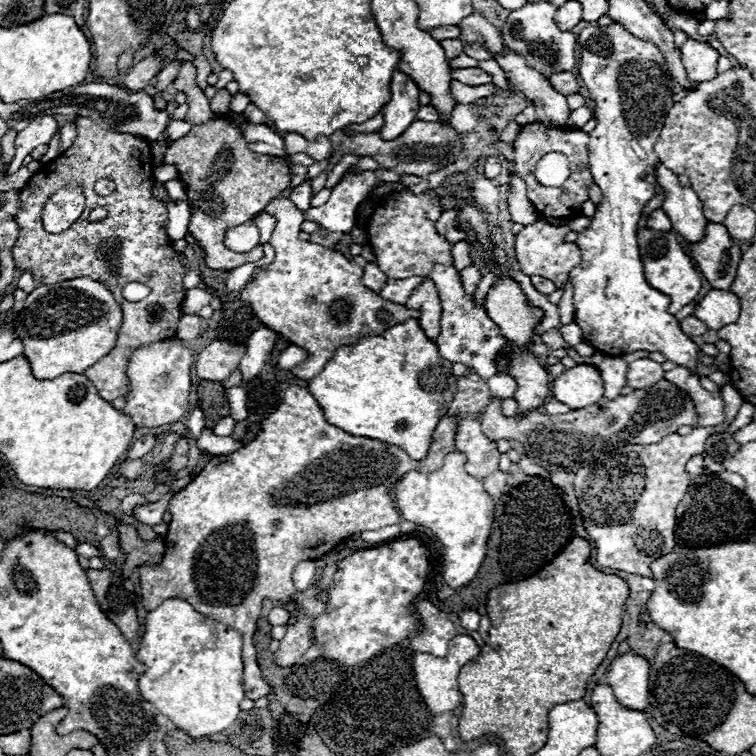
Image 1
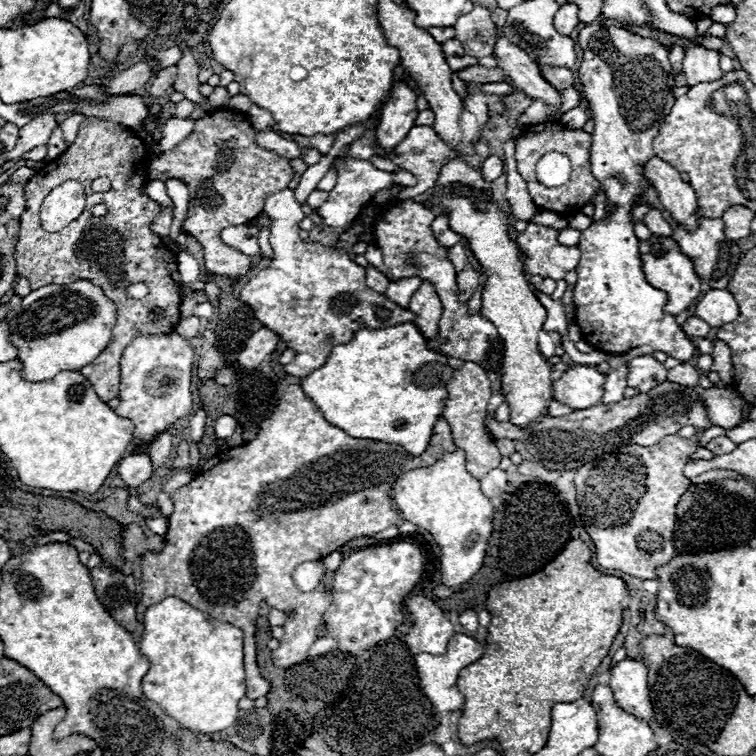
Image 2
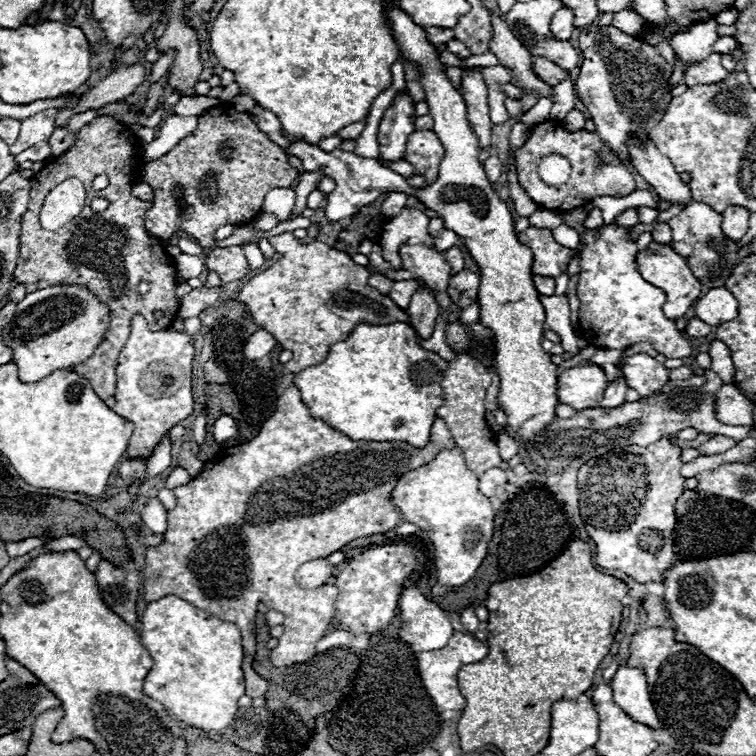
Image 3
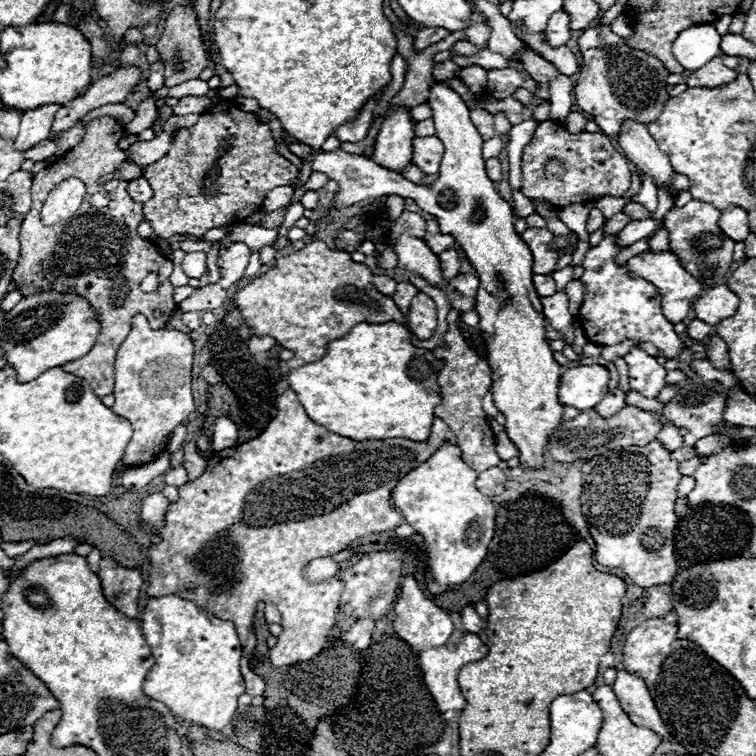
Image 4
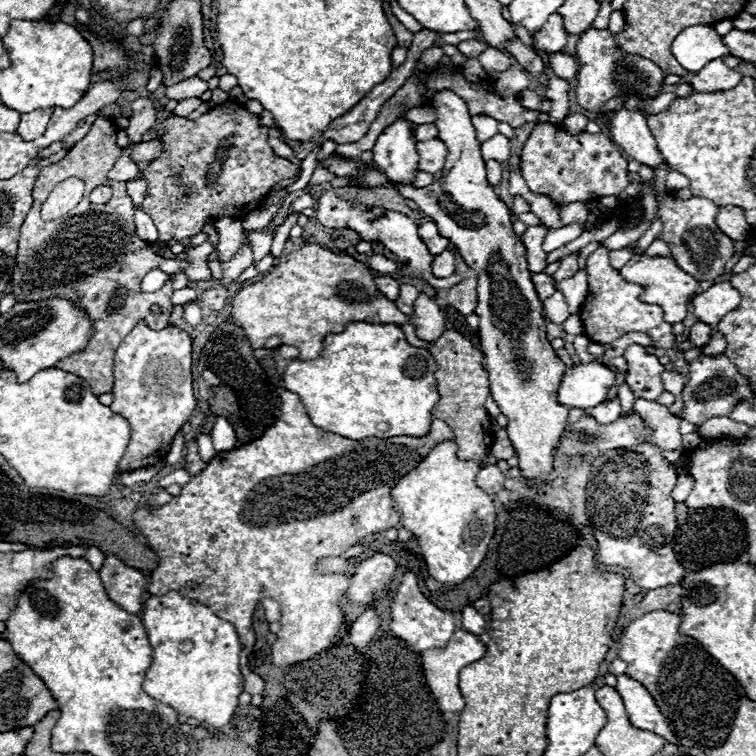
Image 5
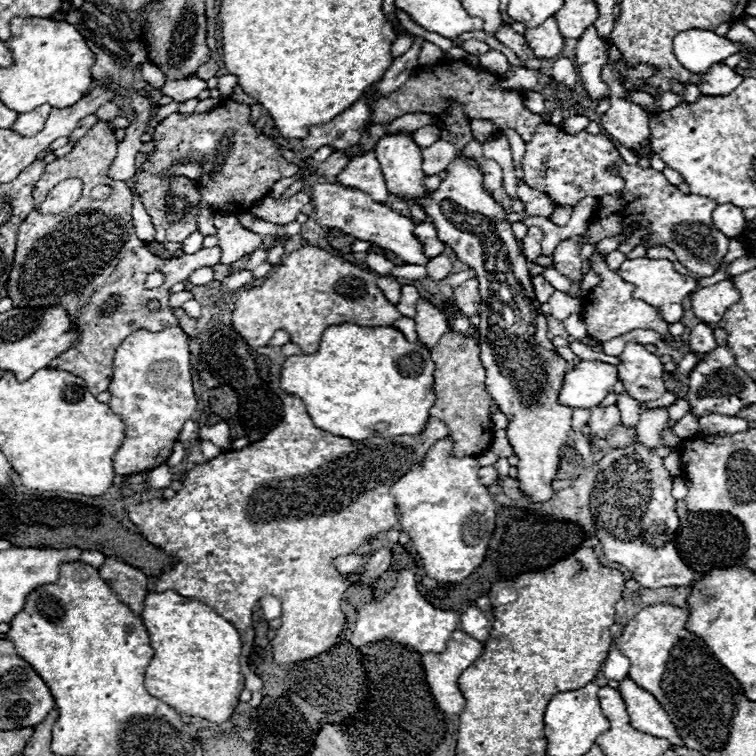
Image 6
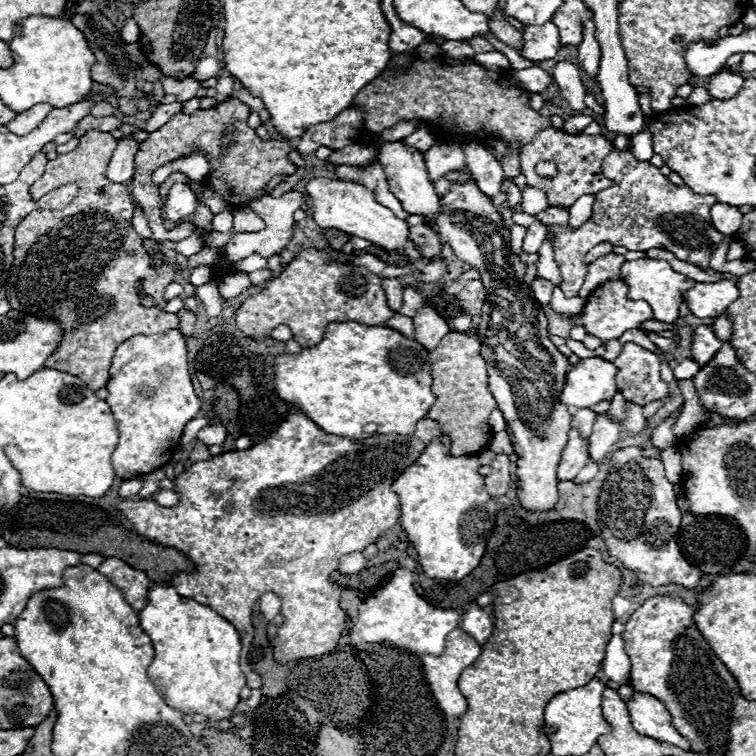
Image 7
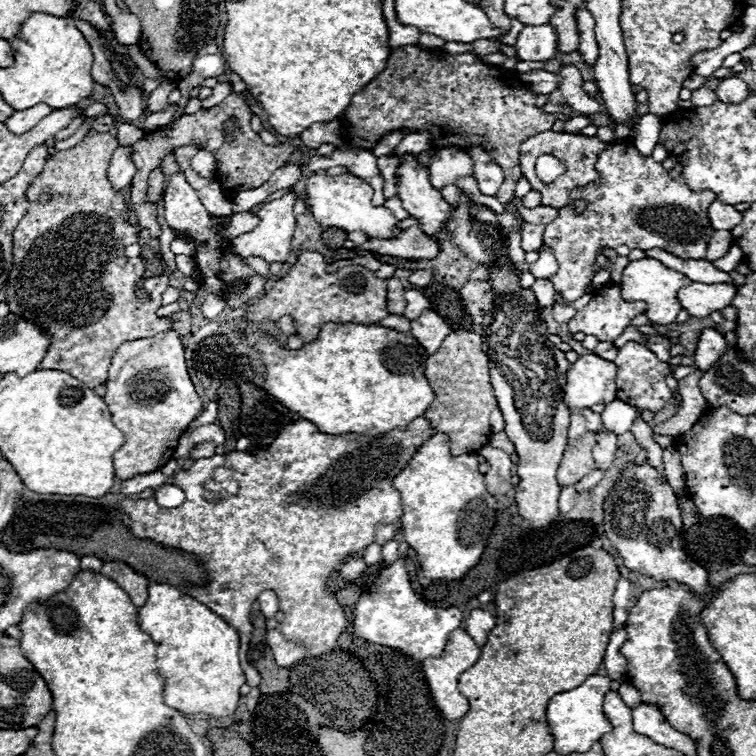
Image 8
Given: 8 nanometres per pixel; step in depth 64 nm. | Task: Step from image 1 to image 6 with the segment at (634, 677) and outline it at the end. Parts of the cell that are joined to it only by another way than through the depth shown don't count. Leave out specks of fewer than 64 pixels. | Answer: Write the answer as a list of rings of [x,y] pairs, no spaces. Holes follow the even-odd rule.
[[[630,678],[620,682],[620,694],[624,696],[624,704],[628,708],[630,724],[644,734],[664,738],[672,746],[684,746],[684,740],[678,736],[676,728],[672,726],[670,716],[660,706],[660,702],[640,686],[636,686]]]

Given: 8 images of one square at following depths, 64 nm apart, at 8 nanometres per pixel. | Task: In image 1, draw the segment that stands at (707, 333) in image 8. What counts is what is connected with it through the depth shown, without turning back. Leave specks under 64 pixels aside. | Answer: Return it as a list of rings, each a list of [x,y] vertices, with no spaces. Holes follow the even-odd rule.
[[[688,316],[688,318],[680,320],[680,328],[682,328],[682,332],[688,334],[688,336],[702,336],[702,334],[708,330],[706,324],[704,324],[702,320],[698,320],[696,316]]]

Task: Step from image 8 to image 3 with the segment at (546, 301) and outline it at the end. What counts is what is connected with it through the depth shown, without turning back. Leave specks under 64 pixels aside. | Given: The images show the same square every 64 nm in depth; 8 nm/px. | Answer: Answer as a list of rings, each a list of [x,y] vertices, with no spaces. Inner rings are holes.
[[[532,276],[532,280],[534,280],[536,290],[542,296],[552,296],[554,294],[554,278],[548,278],[548,276]]]

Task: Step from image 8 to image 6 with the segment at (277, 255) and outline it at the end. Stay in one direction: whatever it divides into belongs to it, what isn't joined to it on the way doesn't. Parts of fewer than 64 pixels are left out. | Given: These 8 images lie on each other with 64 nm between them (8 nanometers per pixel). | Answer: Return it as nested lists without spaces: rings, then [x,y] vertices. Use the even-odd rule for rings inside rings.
[[[296,192],[294,196],[286,198],[286,200],[278,200],[278,198],[270,198],[264,196],[264,200],[256,202],[254,208],[250,208],[250,212],[258,214],[258,218],[270,222],[270,224],[280,224],[286,226],[290,222],[294,222],[296,214],[302,210],[304,204],[310,202],[310,196],[306,192]],[[217,212],[214,216],[216,234],[220,238],[222,264],[234,264],[236,260],[252,254],[256,248],[272,248],[280,236],[272,234],[254,234],[250,230],[240,228],[236,216],[225,212]]]

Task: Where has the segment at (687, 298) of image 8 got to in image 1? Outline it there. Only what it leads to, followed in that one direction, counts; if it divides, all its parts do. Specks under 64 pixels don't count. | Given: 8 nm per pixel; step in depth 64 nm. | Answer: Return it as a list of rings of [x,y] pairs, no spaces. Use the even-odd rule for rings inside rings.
[[[710,290],[696,306],[694,316],[700,318],[708,328],[720,330],[732,324],[740,316],[740,300],[728,290]]]

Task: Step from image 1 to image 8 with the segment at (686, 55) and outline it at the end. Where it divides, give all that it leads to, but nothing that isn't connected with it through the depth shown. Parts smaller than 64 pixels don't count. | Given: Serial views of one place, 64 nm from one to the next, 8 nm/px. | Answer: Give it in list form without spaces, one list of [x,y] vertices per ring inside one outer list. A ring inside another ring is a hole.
[[[726,78],[726,80],[720,80],[716,94],[720,102],[740,104],[744,98],[750,96],[750,86],[740,78]]]

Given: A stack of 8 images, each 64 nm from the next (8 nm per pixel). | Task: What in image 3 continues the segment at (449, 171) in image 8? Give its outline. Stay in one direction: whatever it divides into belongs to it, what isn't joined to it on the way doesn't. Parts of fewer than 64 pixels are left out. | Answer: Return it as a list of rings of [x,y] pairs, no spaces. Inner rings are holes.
[[[432,130],[412,132],[412,140],[408,140],[408,156],[410,162],[420,176],[428,182],[434,182],[438,176],[438,166],[444,156],[444,146]]]

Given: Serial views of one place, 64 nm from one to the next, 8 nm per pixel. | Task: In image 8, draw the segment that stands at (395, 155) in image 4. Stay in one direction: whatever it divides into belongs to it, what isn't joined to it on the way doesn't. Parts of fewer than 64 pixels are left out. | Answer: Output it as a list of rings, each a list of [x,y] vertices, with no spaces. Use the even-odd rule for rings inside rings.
[[[412,154],[400,156],[402,162],[398,166],[398,198],[402,206],[414,216],[428,236],[440,238],[444,226],[450,216],[450,204],[442,198],[440,190],[432,188],[428,180],[428,168],[420,164]]]

